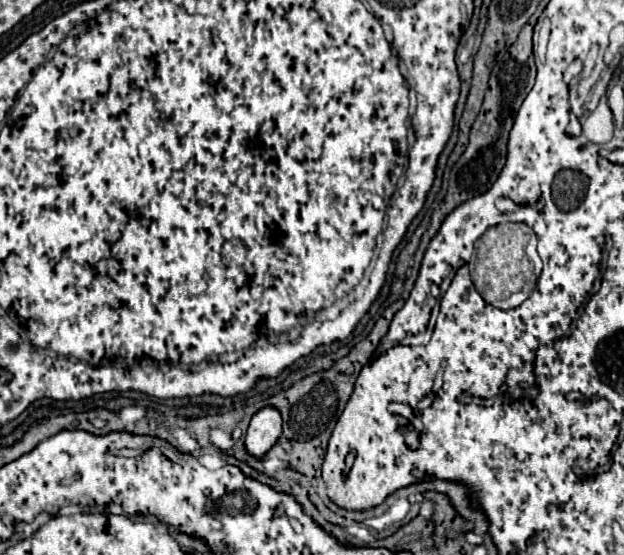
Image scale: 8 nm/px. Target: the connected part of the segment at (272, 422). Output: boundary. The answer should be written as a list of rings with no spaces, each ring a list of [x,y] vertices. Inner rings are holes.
[[[262,408],[258,414],[252,416],[252,422],[248,426],[244,446],[246,452],[254,458],[262,458],[268,454],[268,450],[276,444],[276,440],[282,434],[282,418],[278,416],[276,408]]]

